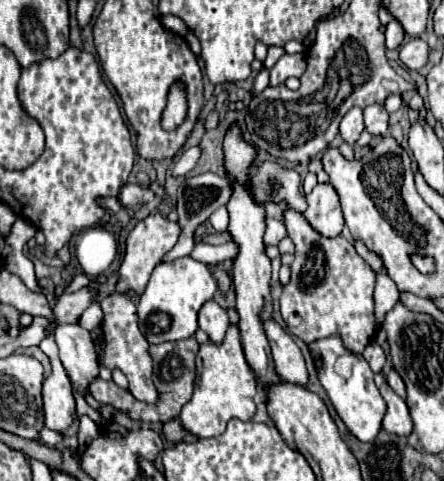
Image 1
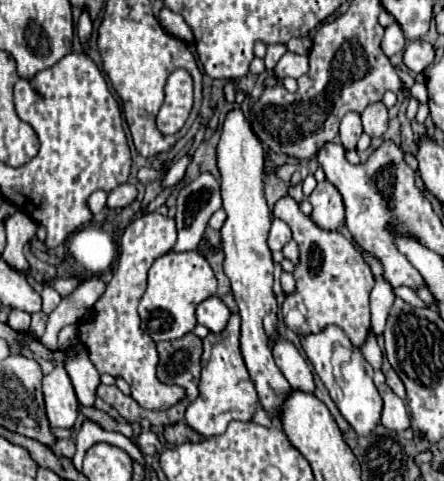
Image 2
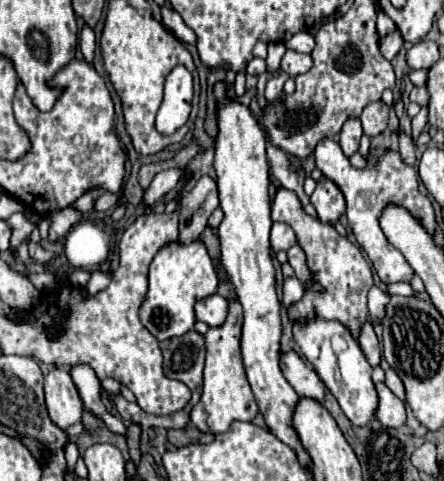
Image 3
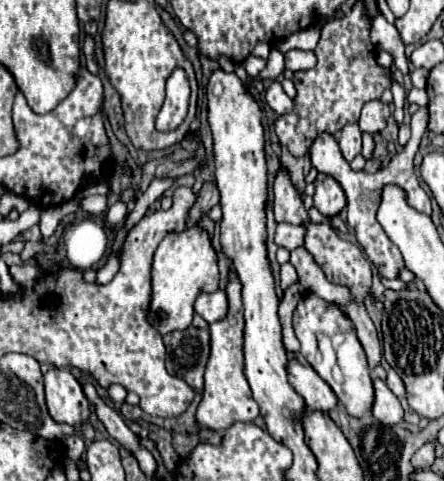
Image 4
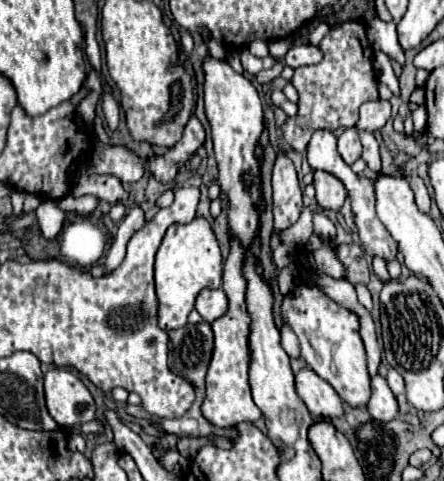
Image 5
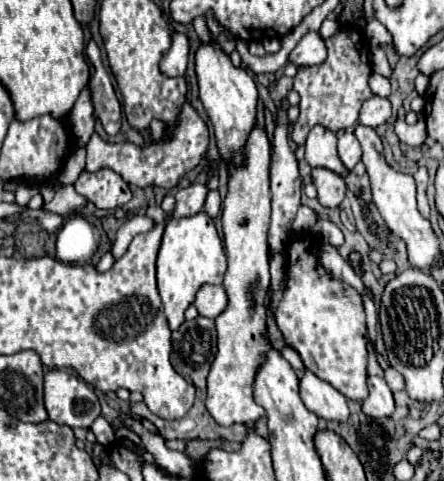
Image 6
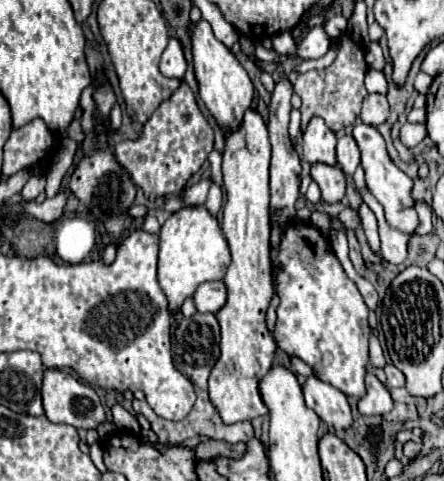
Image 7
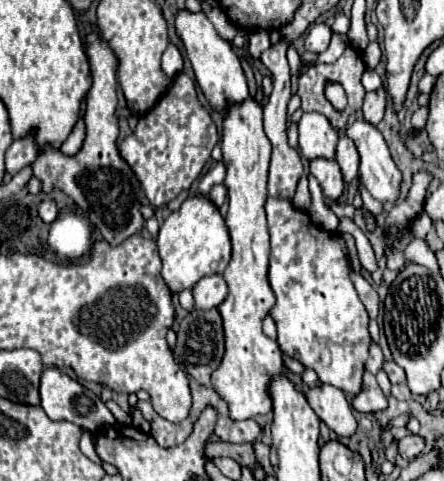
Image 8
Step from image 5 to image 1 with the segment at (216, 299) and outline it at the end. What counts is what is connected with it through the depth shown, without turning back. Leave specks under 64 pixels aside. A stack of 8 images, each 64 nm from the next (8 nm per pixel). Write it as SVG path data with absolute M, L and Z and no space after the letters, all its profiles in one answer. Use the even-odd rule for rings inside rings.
M208 300L200 312L198 312L198 326L210 336L212 342L220 344L224 338L224 332L228 328L230 320L228 320L228 312L226 308L222 308L216 300Z

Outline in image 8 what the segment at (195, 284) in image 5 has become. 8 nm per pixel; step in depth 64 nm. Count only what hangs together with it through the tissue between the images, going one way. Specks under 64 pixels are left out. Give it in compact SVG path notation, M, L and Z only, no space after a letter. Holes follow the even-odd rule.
M190 194L180 210L172 212L160 226L156 238L162 258L162 278L172 292L192 288L202 276L222 274L230 260L230 234L220 208L204 194Z

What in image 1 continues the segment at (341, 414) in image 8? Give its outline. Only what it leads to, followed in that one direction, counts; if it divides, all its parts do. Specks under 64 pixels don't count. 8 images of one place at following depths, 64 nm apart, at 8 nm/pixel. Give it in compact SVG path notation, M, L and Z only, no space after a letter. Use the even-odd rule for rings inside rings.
M274 318L264 322L264 330L266 330L266 336L272 346L272 358L274 358L276 372L290 384L306 386L308 368L306 368L304 356L302 356L300 348L296 346L296 342L290 338L290 334L286 330L282 330L282 326L278 326L274 322Z

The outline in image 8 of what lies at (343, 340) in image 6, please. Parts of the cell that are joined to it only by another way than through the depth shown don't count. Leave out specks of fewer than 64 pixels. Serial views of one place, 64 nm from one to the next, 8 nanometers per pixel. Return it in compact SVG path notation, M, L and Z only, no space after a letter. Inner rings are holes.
M286 198L266 200L266 216L268 228L272 236L272 252L270 252L270 268L268 280L270 288L276 296L276 304L270 310L272 320L278 328L278 346L284 354L296 358L306 368L314 370L318 378L330 386L340 388L346 394L356 394L362 388L362 372L364 362L368 358L368 346L372 342L368 334L368 314L364 304L360 302L354 282L350 278L350 252L346 240L338 232L328 232L310 220L306 210L298 210Z

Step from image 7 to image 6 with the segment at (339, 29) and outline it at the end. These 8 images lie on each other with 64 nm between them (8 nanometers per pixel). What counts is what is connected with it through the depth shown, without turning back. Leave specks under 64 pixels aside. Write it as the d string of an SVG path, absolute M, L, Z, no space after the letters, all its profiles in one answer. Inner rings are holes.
M326 18L324 24L322 24L322 28L320 28L320 34L322 34L324 38L330 38L330 36L334 36L339 29L340 22L337 18Z

